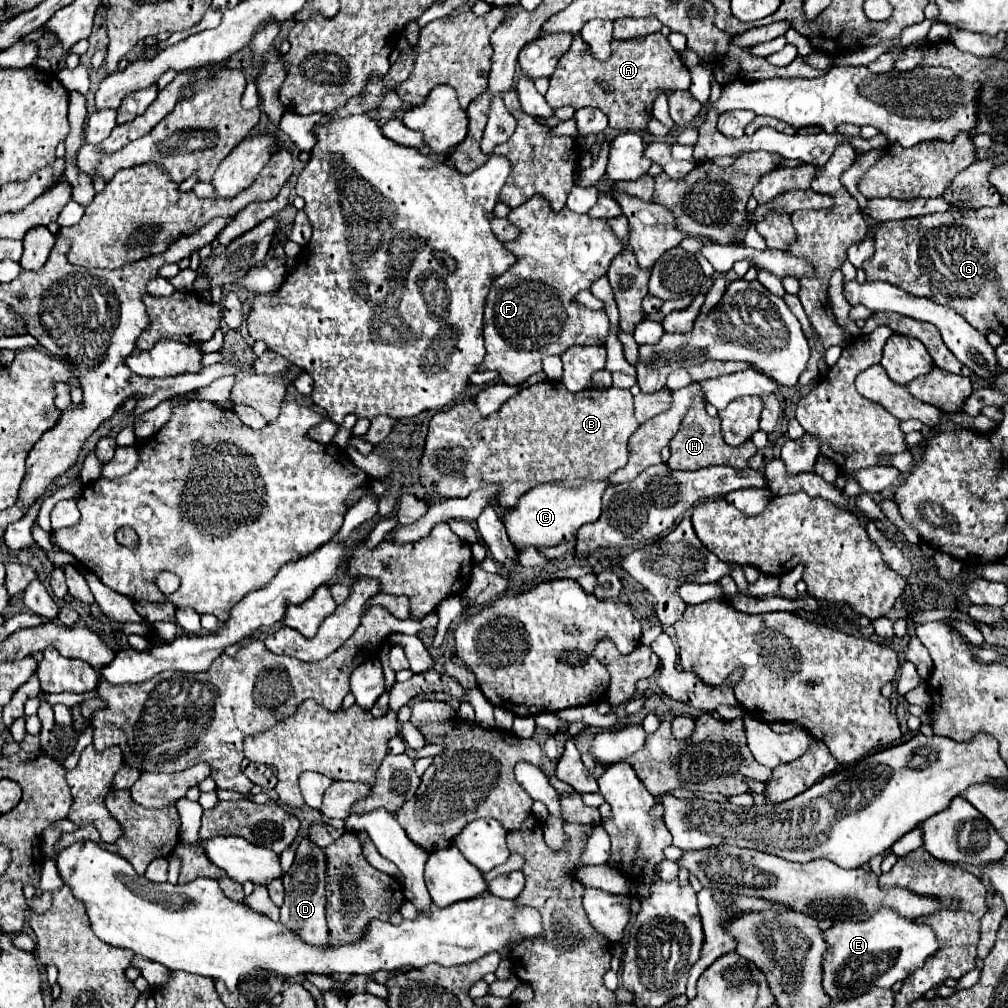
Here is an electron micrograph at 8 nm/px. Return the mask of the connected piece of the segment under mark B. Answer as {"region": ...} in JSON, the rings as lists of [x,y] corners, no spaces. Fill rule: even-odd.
{"region":[[[546,380],[546,382],[538,382],[538,384],[532,384],[528,388],[524,388],[522,392],[518,392],[516,396],[512,396],[510,400],[506,400],[502,404],[502,408],[494,414],[490,414],[488,418],[480,418],[478,416],[478,410],[474,408],[474,402],[470,400],[462,400],[458,402],[456,406],[448,408],[448,410],[442,410],[442,412],[436,412],[430,420],[430,430],[428,430],[428,438],[426,438],[426,452],[420,460],[420,482],[428,488],[432,488],[434,492],[438,492],[440,496],[444,498],[466,498],[470,492],[482,488],[482,486],[500,486],[502,488],[502,494],[498,496],[498,502],[502,502],[502,508],[514,508],[518,504],[518,498],[522,494],[526,494],[530,488],[534,488],[536,484],[542,484],[542,482],[552,482],[556,478],[590,478],[590,480],[598,480],[598,478],[608,478],[612,472],[616,472],[618,468],[624,468],[626,462],[628,462],[628,440],[630,436],[638,430],[640,422],[632,416],[632,394],[630,390],[622,390],[622,388],[588,388],[588,390],[582,390],[578,394],[572,394],[566,390],[566,386],[562,382],[556,382],[556,380]]]}

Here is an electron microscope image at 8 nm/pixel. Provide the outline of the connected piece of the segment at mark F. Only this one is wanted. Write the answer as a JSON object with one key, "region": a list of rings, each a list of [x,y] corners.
{"region":[[[540,196],[528,200],[526,204],[512,208],[508,218],[514,226],[520,226],[520,236],[514,242],[506,242],[506,248],[512,250],[518,260],[502,276],[498,276],[488,292],[484,306],[484,340],[486,340],[486,358],[482,370],[498,370],[502,380],[510,386],[522,384],[532,374],[542,370],[542,358],[552,354],[562,354],[570,344],[604,344],[608,332],[608,320],[602,310],[588,310],[574,302],[574,296],[582,288],[590,288],[600,274],[608,272],[608,266],[616,254],[624,250],[626,244],[618,244],[606,228],[606,220],[590,218],[588,214],[576,214],[568,208],[554,214],[546,208]]]}

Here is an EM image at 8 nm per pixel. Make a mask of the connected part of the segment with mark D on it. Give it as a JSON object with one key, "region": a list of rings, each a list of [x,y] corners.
{"region":[[[304,836],[296,848],[296,858],[288,874],[282,878],[286,888],[286,898],[280,908],[280,920],[294,928],[308,944],[328,944],[326,926],[326,854],[314,844],[310,836]]]}

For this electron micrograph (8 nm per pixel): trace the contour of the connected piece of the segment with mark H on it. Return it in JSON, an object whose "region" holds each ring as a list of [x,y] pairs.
{"region":[[[694,404],[694,408],[690,408],[688,416],[682,420],[680,430],[674,434],[674,438],[670,440],[670,460],[668,466],[674,470],[698,470],[698,468],[706,468],[706,466],[714,466],[714,464],[726,464],[732,468],[748,468],[748,458],[756,454],[756,446],[748,440],[742,446],[728,446],[720,434],[720,420],[718,416],[710,418],[704,410],[704,404]]]}

